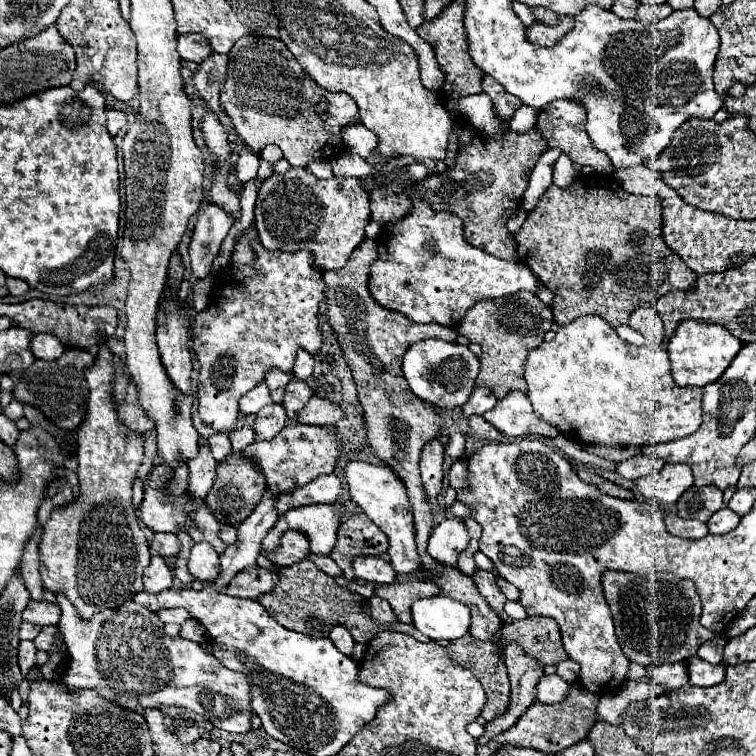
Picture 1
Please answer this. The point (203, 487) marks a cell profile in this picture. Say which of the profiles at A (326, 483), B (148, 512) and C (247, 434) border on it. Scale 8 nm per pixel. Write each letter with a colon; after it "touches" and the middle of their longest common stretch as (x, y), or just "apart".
A: apart
B: touches (186, 487)
C: apart

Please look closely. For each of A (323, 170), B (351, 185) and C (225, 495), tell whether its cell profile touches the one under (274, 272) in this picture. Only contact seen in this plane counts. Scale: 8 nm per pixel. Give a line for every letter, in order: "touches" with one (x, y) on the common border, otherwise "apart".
A: apart
B: touches (292, 251)
C: apart

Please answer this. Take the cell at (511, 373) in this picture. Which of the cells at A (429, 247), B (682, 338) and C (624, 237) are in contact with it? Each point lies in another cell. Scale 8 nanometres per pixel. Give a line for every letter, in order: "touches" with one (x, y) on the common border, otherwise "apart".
A: touches (492, 298)
B: apart
C: touches (552, 314)

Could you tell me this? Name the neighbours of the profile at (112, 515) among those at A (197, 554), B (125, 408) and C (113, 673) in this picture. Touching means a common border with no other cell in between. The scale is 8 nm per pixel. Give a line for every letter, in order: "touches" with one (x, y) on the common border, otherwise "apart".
A: apart
B: touches (124, 424)
C: touches (93, 613)

